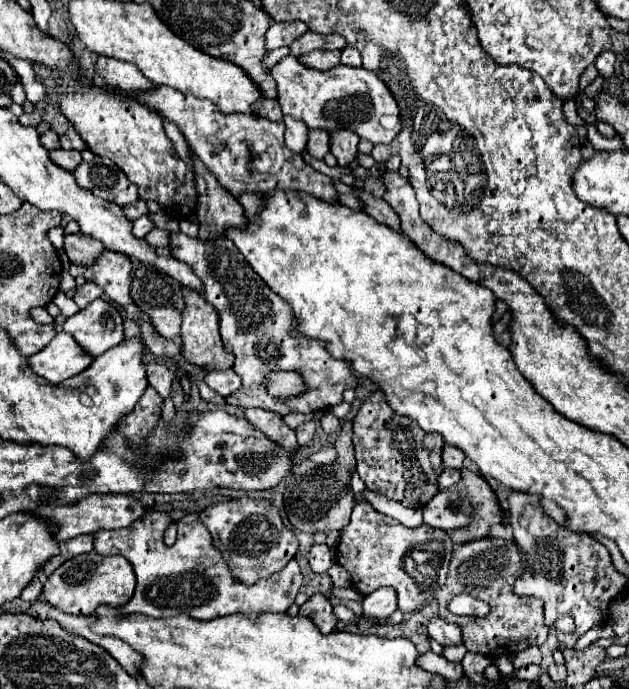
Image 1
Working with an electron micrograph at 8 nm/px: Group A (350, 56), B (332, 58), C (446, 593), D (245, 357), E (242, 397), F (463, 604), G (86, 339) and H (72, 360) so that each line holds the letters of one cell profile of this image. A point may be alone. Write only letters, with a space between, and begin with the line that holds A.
A
B
C
D E
F
G
H

